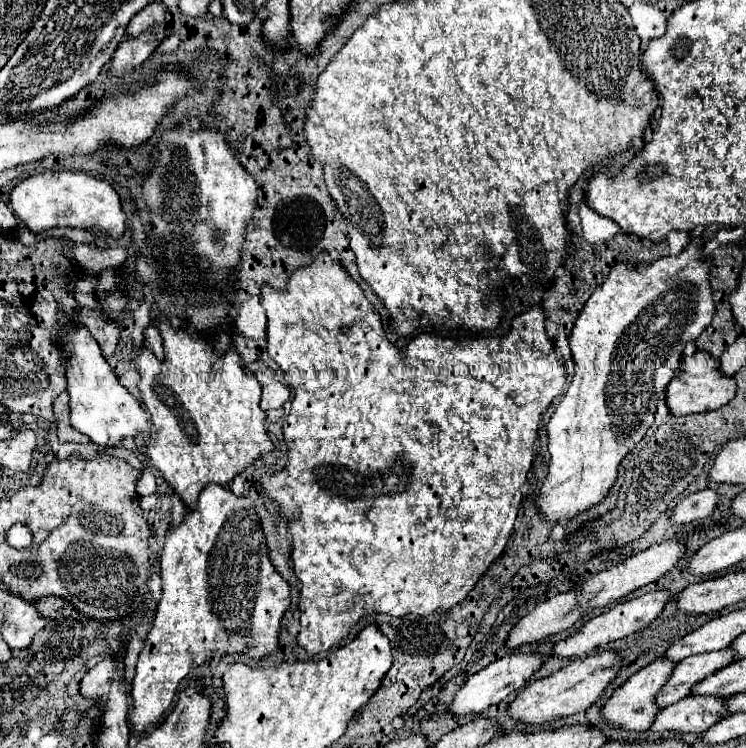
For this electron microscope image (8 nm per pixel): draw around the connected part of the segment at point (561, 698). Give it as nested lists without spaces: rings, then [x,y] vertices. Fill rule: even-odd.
[[[604,649],[600,653],[572,661],[570,665],[562,667],[554,675],[528,683],[518,693],[516,701],[512,701],[510,715],[514,719],[520,719],[520,721],[526,721],[532,725],[544,725],[544,723],[550,723],[558,717],[566,717],[566,715],[574,715],[578,711],[584,711],[604,695],[606,687],[616,677],[620,667],[622,667],[622,655],[612,649]]]

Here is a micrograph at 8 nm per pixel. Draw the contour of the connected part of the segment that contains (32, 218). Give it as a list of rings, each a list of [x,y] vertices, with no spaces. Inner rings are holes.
[[[46,171],[40,175],[32,175],[12,189],[10,203],[12,203],[16,217],[32,233],[42,233],[42,231],[56,229],[56,227],[72,227],[72,229],[84,229],[84,231],[94,229],[94,231],[100,231],[112,239],[120,239],[126,231],[126,213],[122,211],[120,195],[116,193],[116,189],[110,187],[106,181],[96,179],[96,177],[82,173],[82,171]]]

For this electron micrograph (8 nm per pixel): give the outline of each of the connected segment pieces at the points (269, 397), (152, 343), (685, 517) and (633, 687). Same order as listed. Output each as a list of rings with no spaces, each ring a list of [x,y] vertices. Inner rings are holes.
[[[256,363],[252,367],[252,371],[256,373],[256,377],[258,377],[260,385],[262,385],[262,403],[260,403],[260,407],[264,411],[282,407],[288,401],[288,397],[290,397],[288,387],[284,387],[280,381],[276,381],[276,377],[274,377],[274,373],[270,369],[264,371],[264,369],[258,369],[258,367],[266,367],[266,365],[258,365]]]
[[[150,323],[148,327],[144,327],[144,339],[142,339],[142,345],[146,349],[150,349],[160,361],[164,361],[164,345],[162,345],[162,335],[158,331],[158,325],[156,323]]]
[[[702,489],[702,491],[696,491],[692,495],[688,495],[674,511],[672,515],[672,523],[692,523],[696,519],[704,519],[704,517],[710,517],[716,507],[720,503],[720,491],[718,489]]]
[[[660,657],[658,661],[646,665],[646,669],[640,669],[638,673],[634,673],[634,677],[630,677],[630,681],[626,681],[622,687],[618,687],[614,691],[614,695],[606,701],[606,705],[602,709],[604,721],[608,725],[616,725],[616,727],[622,727],[626,731],[646,731],[646,729],[650,729],[658,711],[660,711],[658,705],[656,705],[656,695],[666,685],[666,681],[670,679],[674,667],[676,667],[676,661],[672,661],[668,657]]]

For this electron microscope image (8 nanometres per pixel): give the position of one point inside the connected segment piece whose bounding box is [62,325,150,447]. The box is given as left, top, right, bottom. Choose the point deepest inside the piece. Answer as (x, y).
(102, 409)

